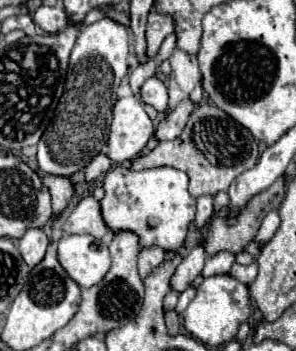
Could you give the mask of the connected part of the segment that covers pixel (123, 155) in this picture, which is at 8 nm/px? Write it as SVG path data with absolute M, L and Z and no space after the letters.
M120 98L114 106L114 120L108 136L108 158L116 164L136 158L152 134L154 124L148 118L140 98Z

